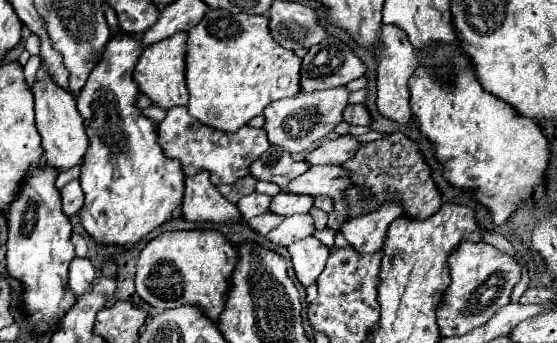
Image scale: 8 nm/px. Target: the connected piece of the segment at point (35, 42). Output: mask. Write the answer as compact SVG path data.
M23 27L23 33L25 33L25 47L31 55L39 55L41 51L41 37L33 31L29 31L29 27Z

